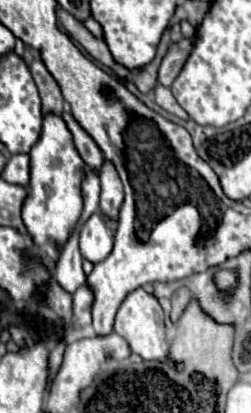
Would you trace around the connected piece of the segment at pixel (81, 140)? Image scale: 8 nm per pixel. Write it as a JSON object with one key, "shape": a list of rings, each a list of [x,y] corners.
{"shape":[[[67,110],[63,112],[63,118],[65,118],[65,122],[67,122],[67,126],[69,126],[71,134],[73,134],[73,140],[75,140],[75,146],[79,150],[79,156],[83,158],[83,162],[89,166],[91,172],[99,174],[101,172],[101,166],[105,162],[101,150],[97,148],[97,144],[93,142],[93,138],[75,122],[75,118]]]}

